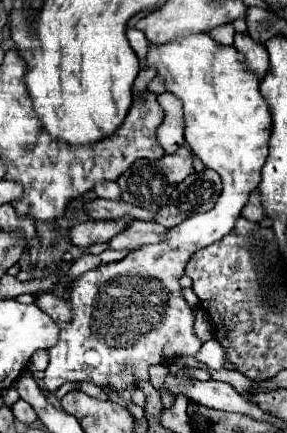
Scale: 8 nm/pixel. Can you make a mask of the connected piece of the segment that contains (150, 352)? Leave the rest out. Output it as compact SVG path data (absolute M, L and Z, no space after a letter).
M189 33L175 37L165 45L149 45L145 65L157 71L157 77L163 79L165 89L183 101L185 117L185 139L189 149L205 167L217 171L223 179L223 191L215 207L207 213L197 213L185 219L181 225L171 227L159 243L141 245L121 261L99 265L85 271L73 281L71 287L71 321L63 323L59 341L49 349L49 365L43 371L43 385L53 393L67 381L93 381L99 387L109 387L113 391L133 389L141 381L149 381L151 365L171 367L181 357L195 357L203 341L193 331L195 311L187 305L183 297L183 287L179 285L181 275L189 259L203 247L219 241L233 229L233 221L241 215L243 205L249 199L249 193L257 189L259 175L267 159L267 143L271 135L269 109L259 91L259 81L245 69L245 61L233 47L217 45L207 33Z

